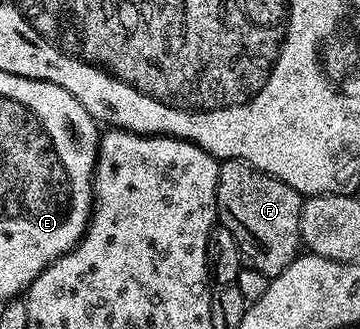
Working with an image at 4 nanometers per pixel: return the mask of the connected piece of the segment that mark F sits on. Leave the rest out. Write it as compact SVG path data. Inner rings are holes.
M222 160L219 165L216 215L219 223L234 234L243 267L258 270L258 274L269 278L282 274L302 252L300 193L278 178L257 172L245 160Z

